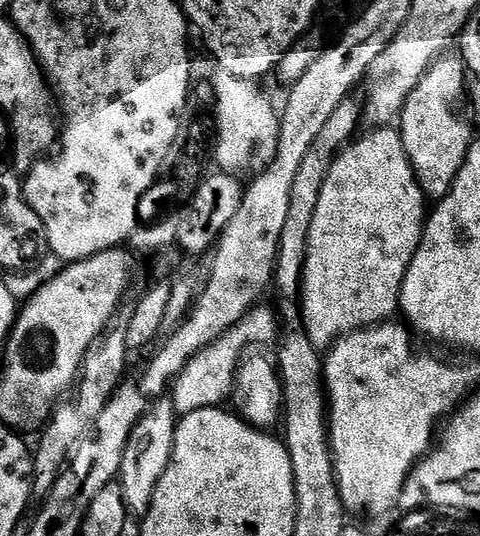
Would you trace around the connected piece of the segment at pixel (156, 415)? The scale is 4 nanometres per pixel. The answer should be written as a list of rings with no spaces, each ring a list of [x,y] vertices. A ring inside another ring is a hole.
[[[162,398],[147,410],[146,416],[131,430],[117,481],[121,487],[127,513],[132,517],[142,518],[151,507],[153,492],[172,458],[178,419],[179,416],[175,412],[172,401],[169,398]]]

